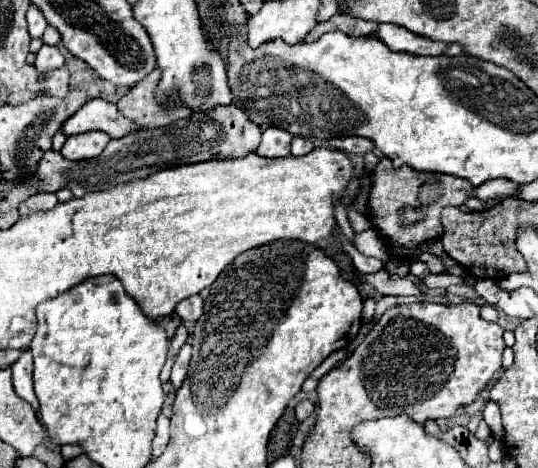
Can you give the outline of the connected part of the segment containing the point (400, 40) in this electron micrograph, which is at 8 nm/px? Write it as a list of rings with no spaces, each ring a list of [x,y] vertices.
[[[388,23],[380,25],[380,29],[376,31],[376,37],[394,51],[406,51],[414,55],[442,55],[450,47],[450,45],[444,45],[444,41],[432,41],[400,25],[388,25]]]

